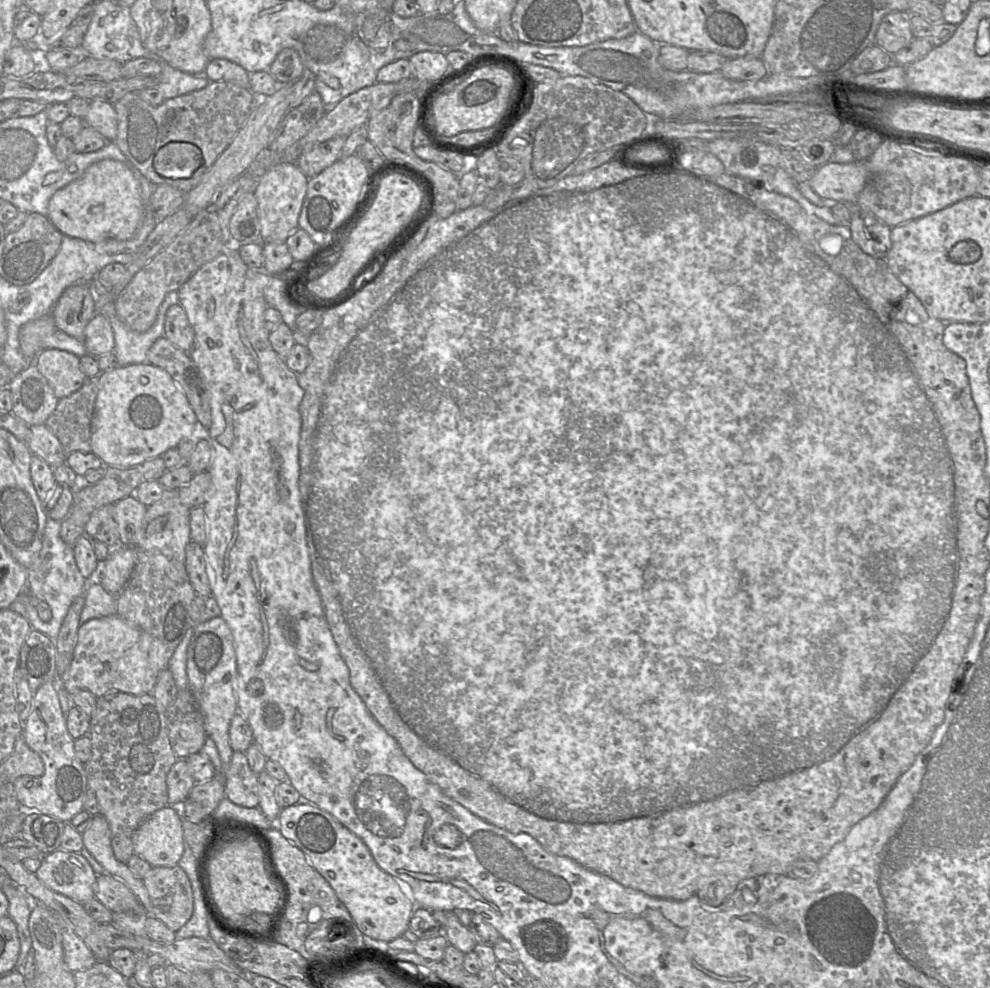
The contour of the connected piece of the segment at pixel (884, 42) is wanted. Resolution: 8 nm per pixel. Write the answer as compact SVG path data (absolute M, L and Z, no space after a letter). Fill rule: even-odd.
M892 11L885 15L879 24L875 44L886 52L895 54L914 38L910 23L909 11Z

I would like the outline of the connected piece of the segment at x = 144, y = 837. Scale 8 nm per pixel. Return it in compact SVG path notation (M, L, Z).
M167 805L149 815L132 835L134 854L147 861L152 867L178 865L184 851L181 807Z

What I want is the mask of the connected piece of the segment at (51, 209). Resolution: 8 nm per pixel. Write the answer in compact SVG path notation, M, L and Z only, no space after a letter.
M104 159L89 166L80 178L58 189L50 198L47 216L63 236L98 243L107 239L131 239L141 225L143 213L141 185L131 169L120 161Z

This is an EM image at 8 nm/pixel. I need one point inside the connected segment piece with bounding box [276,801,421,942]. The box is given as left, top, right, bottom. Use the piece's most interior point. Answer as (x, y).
(381, 910)

